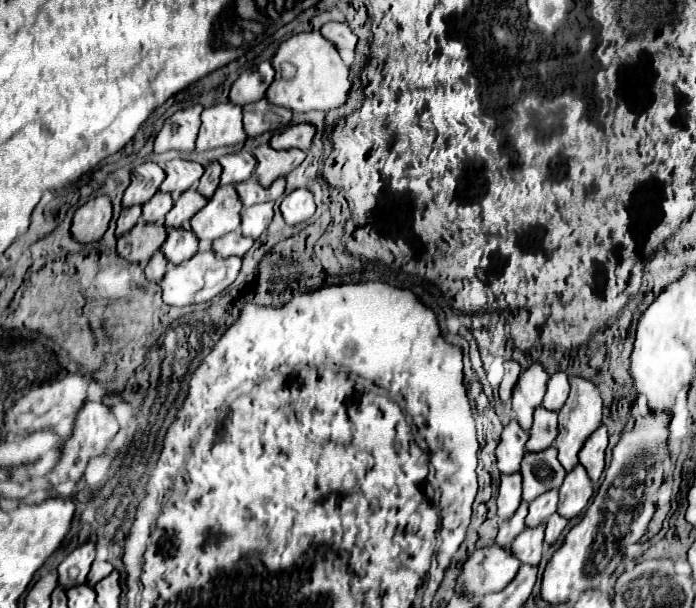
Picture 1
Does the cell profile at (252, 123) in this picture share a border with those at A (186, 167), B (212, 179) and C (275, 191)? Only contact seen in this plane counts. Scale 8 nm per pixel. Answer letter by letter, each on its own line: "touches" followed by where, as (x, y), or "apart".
A: apart
B: apart
C: apart

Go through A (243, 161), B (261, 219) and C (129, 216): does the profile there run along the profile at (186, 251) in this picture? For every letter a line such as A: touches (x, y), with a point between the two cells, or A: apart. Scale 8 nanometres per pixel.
A: apart
B: apart
C: apart

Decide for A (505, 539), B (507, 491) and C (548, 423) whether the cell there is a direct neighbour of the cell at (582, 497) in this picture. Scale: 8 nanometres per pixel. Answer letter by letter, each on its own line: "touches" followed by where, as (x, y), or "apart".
A: apart
B: apart
C: apart

